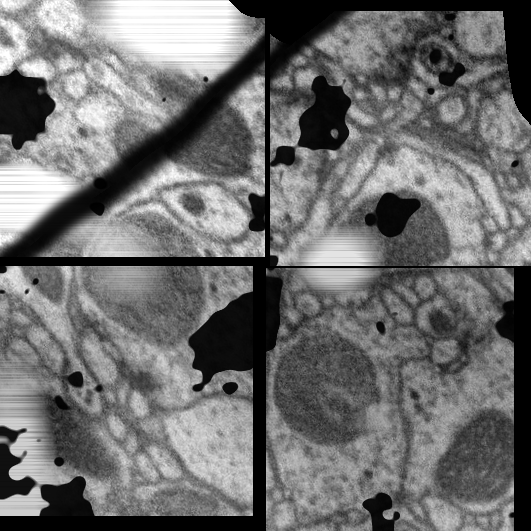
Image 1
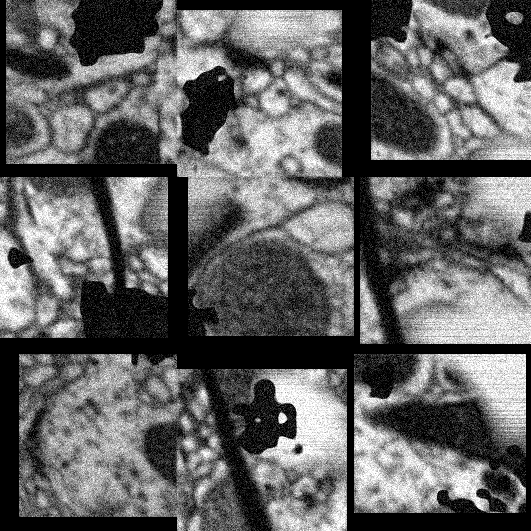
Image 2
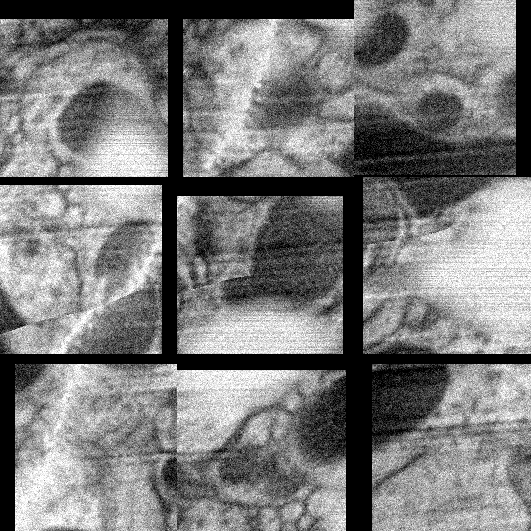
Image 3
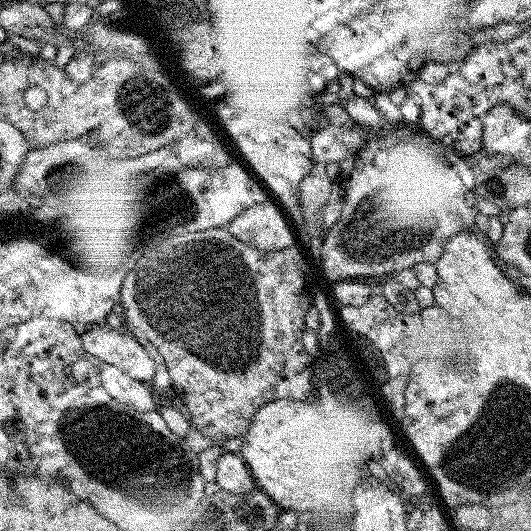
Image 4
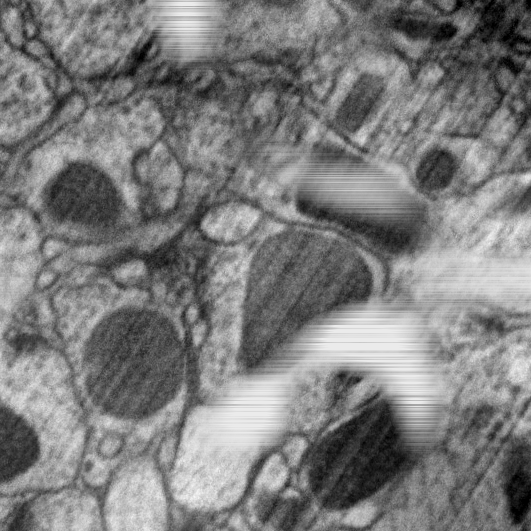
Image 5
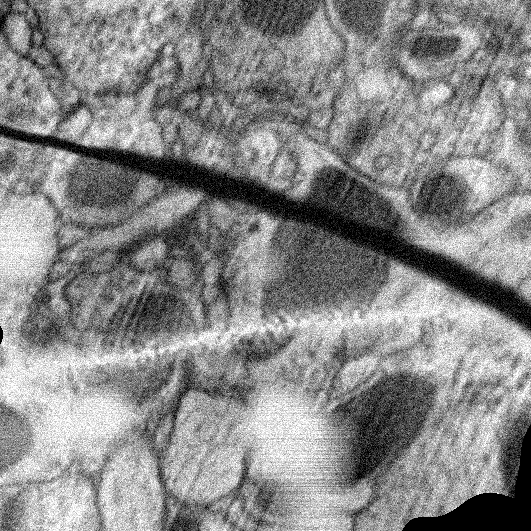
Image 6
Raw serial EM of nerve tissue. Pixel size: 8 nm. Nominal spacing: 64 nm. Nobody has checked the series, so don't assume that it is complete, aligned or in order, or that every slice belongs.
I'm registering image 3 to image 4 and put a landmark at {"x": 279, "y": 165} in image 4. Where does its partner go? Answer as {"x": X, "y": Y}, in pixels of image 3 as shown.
{"x": 239, "y": 71}

